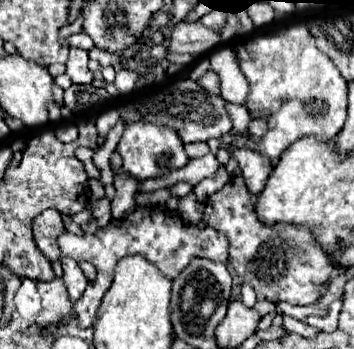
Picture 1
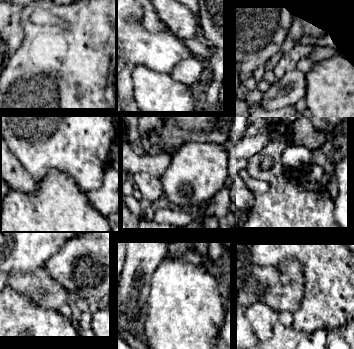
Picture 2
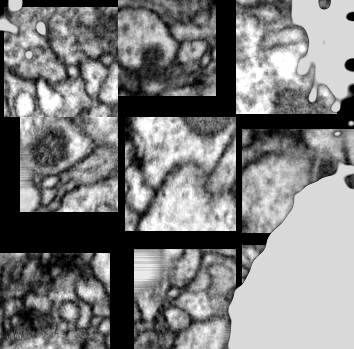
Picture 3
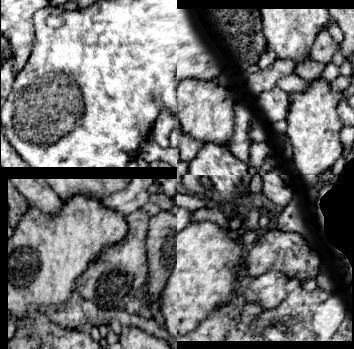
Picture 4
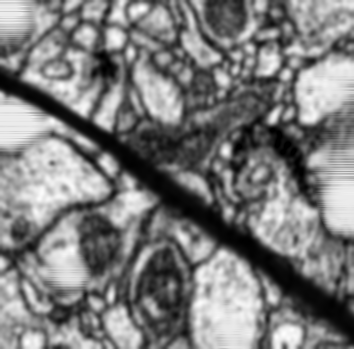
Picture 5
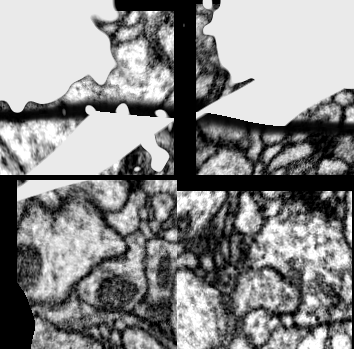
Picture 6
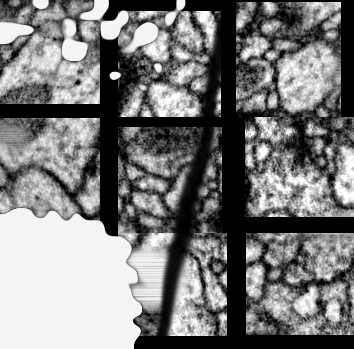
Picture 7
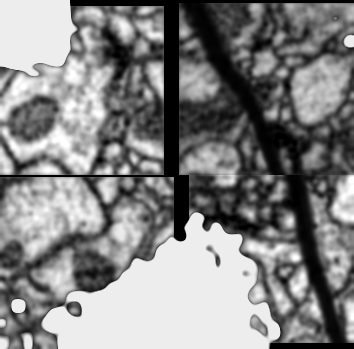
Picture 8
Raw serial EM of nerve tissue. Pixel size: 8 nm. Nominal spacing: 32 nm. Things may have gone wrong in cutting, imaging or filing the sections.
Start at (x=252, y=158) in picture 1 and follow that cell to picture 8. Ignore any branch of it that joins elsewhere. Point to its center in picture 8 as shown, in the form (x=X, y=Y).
(x=108, y=186)

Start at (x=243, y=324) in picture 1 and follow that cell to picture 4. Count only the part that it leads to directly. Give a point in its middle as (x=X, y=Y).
(x=142, y=348)

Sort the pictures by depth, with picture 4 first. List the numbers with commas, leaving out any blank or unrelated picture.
4, 6, 2, 3, 7, 8, 5, 1

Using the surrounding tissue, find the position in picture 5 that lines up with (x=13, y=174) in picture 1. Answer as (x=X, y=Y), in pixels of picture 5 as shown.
(x=313, y=210)

